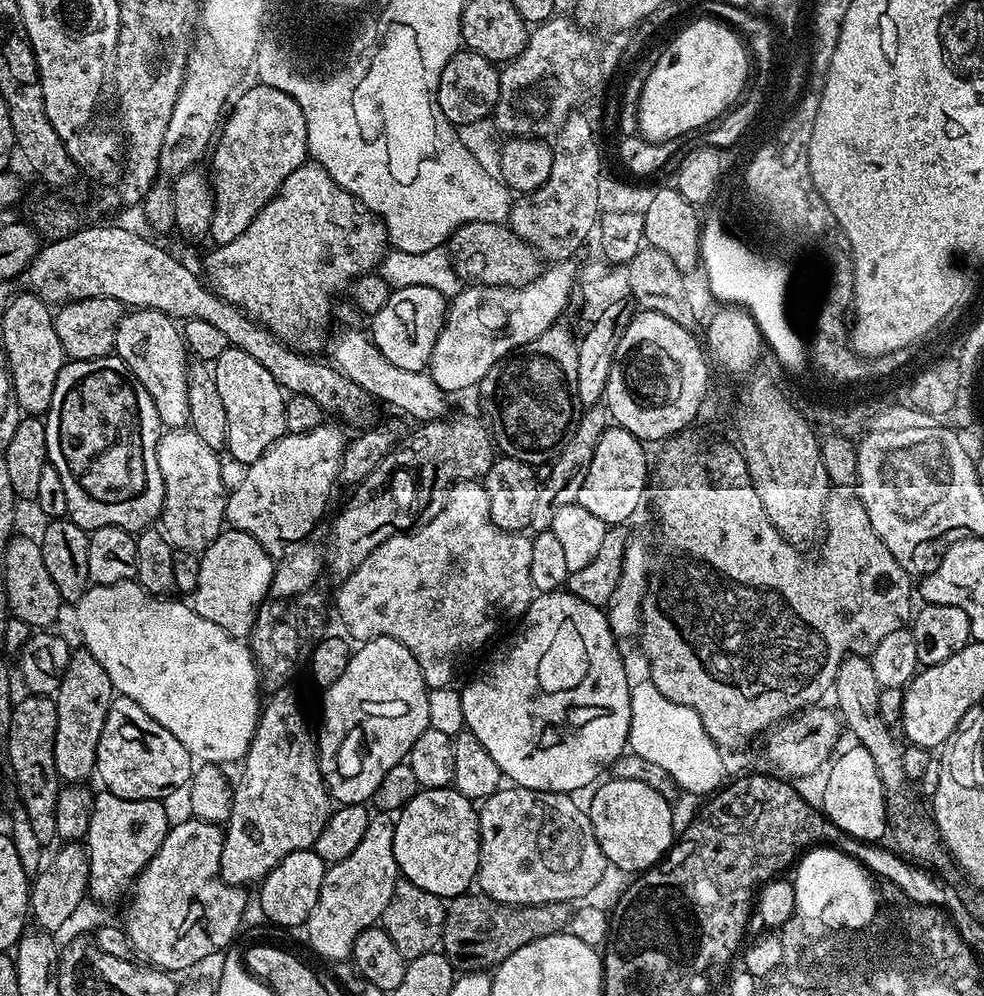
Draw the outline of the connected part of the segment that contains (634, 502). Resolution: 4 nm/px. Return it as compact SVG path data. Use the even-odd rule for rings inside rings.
M608 426L597 444L589 468L582 473L580 489L574 496L575 503L586 506L586 510L590 510L594 518L602 518L604 524L627 525L627 520L639 510L640 503L643 500L645 503L646 489L650 484L650 460L648 464L644 448L640 439L625 428Z

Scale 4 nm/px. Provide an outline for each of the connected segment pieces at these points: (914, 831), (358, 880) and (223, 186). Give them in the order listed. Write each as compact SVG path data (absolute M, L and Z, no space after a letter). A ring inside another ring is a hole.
M845 656L836 675L834 697L836 696L836 704L840 707L838 712L847 731L849 728L856 735L855 743L859 747L870 750L870 758L874 758L874 766L878 766L878 778L882 778L884 797L888 803L887 835L890 840L892 836L893 842L896 843L895 851L905 860L923 866L933 873L944 874L940 872L948 872L954 868L952 855L944 846L944 840L936 828L936 821L926 811L925 805L923 808L908 789L910 781L906 774L906 766L902 766L904 748L899 739L896 741L892 737L892 732L880 713L880 692L882 686L874 678L871 663L862 656Z
M384 812L376 815L369 819L366 834L354 853L327 867L318 902L304 925L311 948L328 962L345 961L351 957L358 934L363 929L373 927L383 917L386 903L400 880L393 852L395 821ZM332 920L336 920L336 928L332 928ZM324 932L328 932L328 936L324 936ZM332 932L336 932L340 940L332 940Z
M263 86L249 87L245 91L236 109L227 113L223 129L219 134L211 153L210 161L216 167L214 176L214 218L212 219L211 239L217 245L234 242L254 222L254 218L275 198L280 187L288 180L301 164L309 159L308 135L306 134L306 118L294 98L290 98L282 90Z

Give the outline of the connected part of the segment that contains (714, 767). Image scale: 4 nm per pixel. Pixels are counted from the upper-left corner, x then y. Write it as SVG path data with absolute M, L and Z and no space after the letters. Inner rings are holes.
M644 678L641 684L633 683L632 689L632 721L630 722L630 734L628 743L631 751L636 751L644 760L649 760L656 768L661 768L674 783L696 796L707 797L715 793L725 783L724 760L721 749L706 734L702 726L702 718L688 706L682 706L676 702L670 702L668 698L654 686L651 679Z

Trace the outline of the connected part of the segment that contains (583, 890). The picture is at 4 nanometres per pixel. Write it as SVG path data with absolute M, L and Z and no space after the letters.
M502 786L492 796L487 796L478 808L480 818L480 865L476 871L475 883L480 884L479 891L497 900L500 904L548 904L549 902L580 902L588 896L604 880L604 871L609 871L610 865L602 854L602 846L598 846L598 838L594 838L594 826L590 822L587 811L575 804L573 797L566 792L535 792L529 788Z

